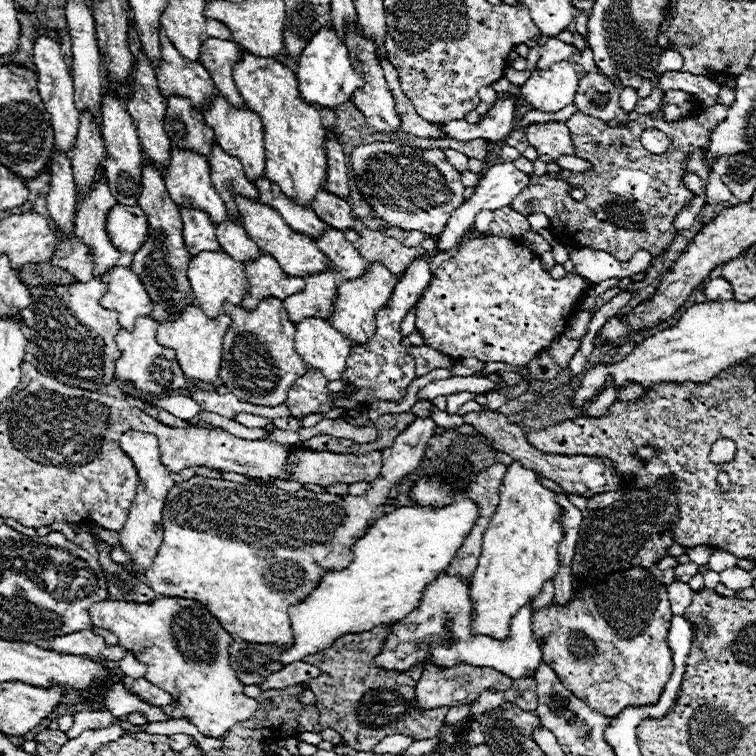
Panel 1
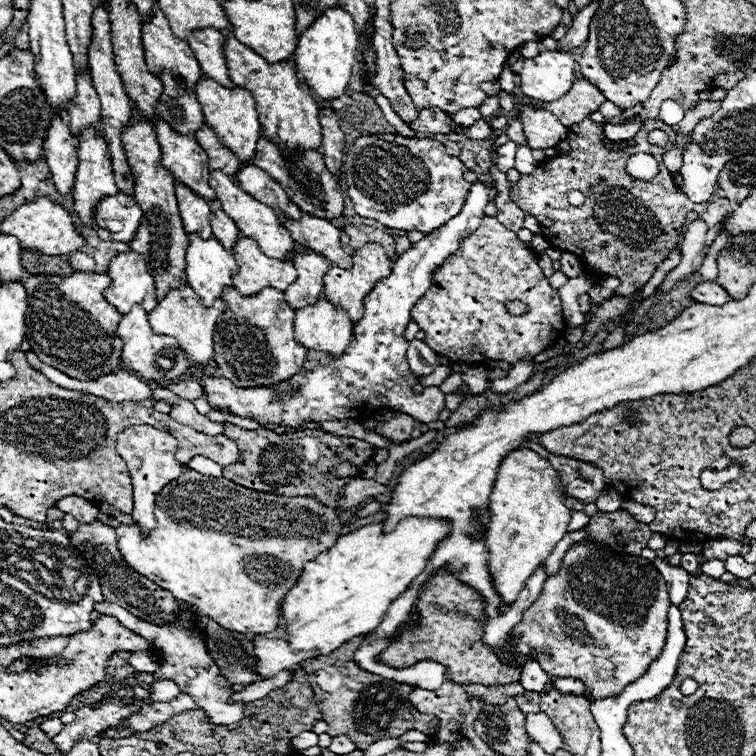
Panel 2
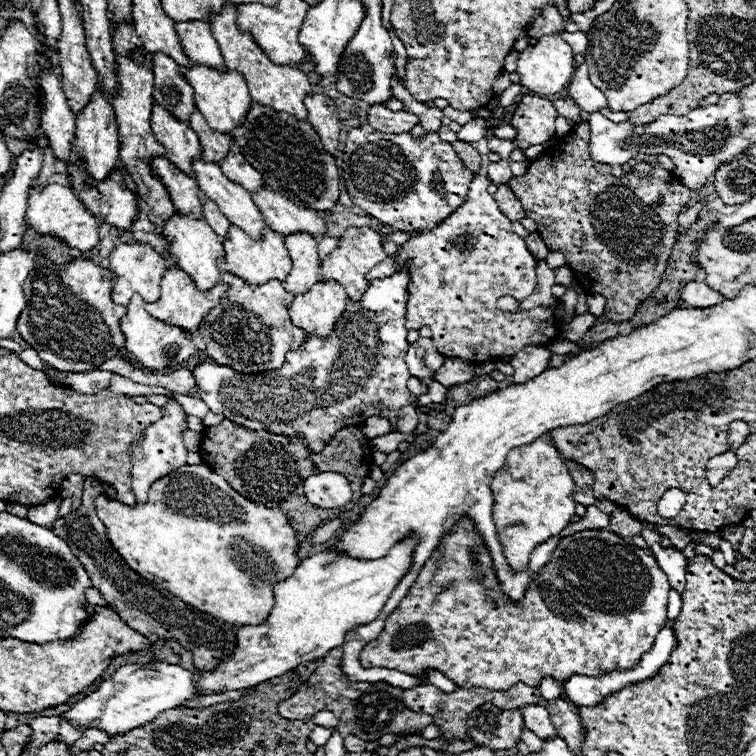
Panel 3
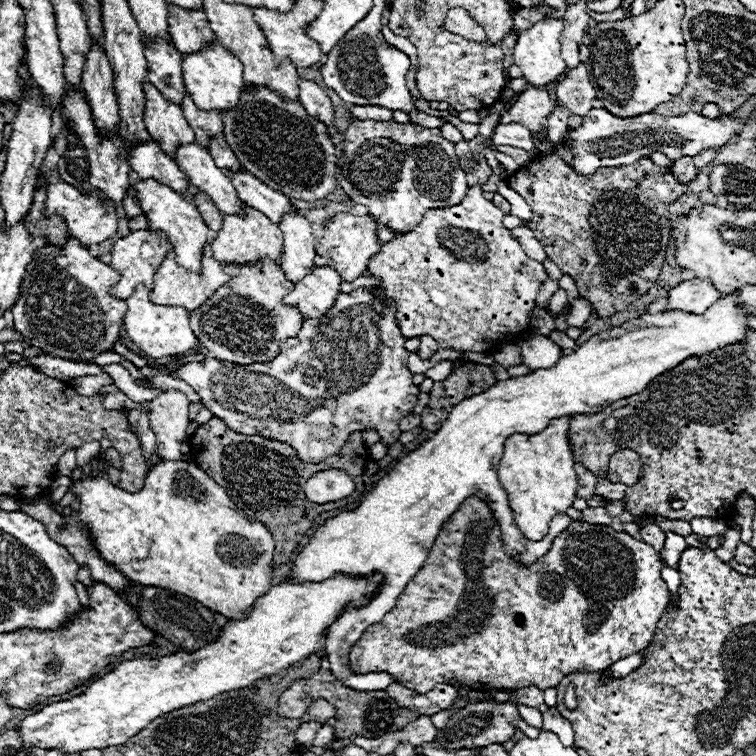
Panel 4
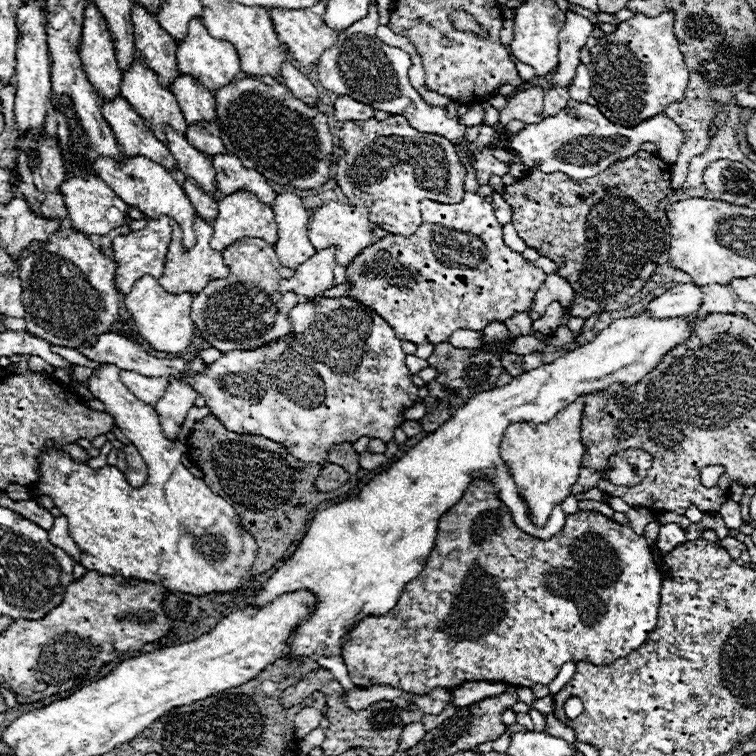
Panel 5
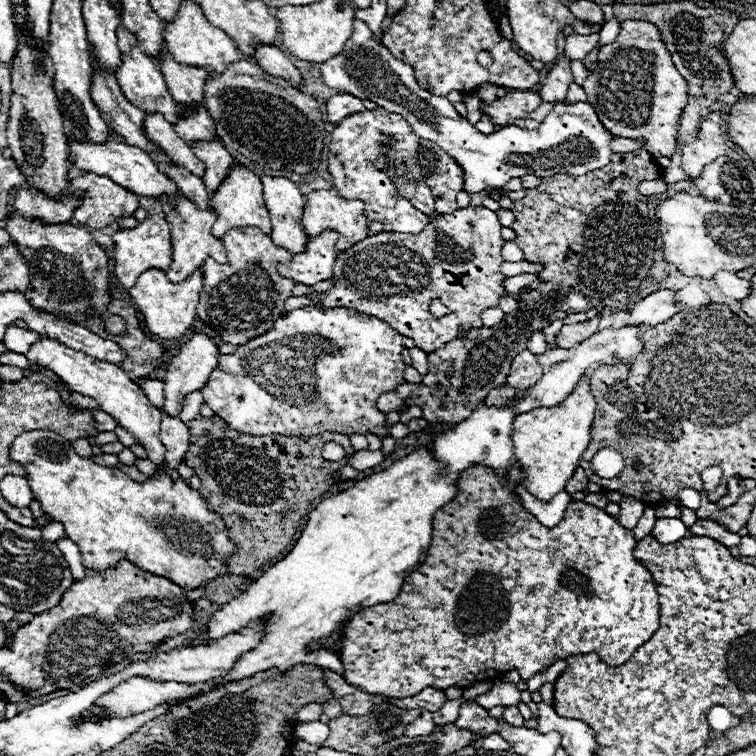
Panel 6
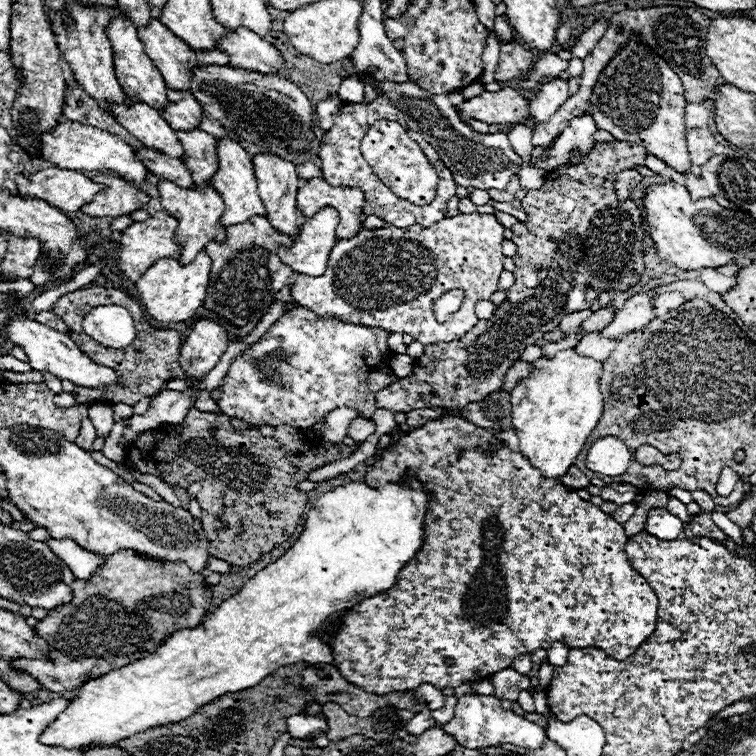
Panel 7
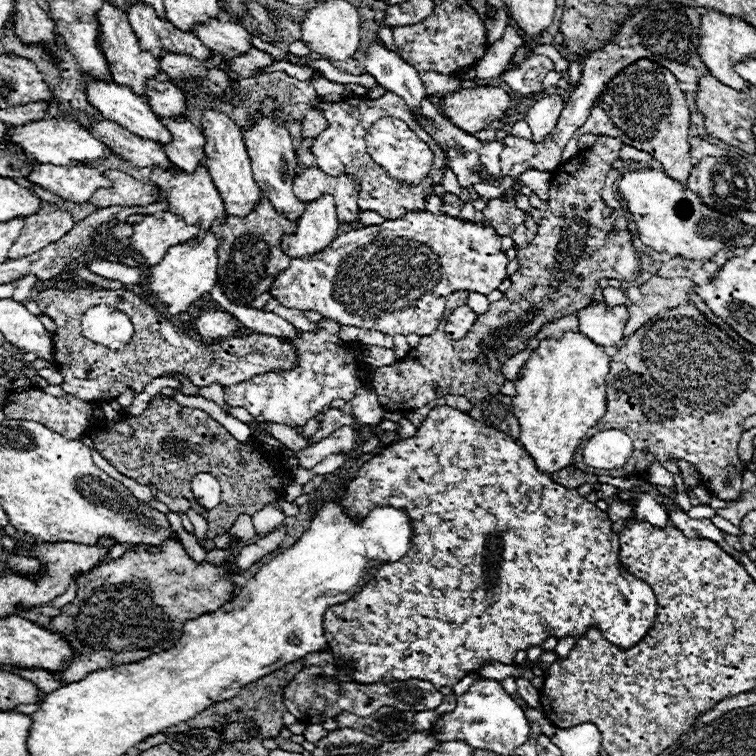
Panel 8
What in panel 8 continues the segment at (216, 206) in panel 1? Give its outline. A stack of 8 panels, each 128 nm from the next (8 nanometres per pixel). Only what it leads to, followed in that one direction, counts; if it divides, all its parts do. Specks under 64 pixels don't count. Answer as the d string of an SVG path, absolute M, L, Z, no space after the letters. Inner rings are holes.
M106 2L106 6L102 6L102 10L98 12L98 20L102 22L102 52L106 54L106 58L110 62L110 74L112 74L114 82L122 84L122 86L130 86L130 90L134 90L138 96L146 98L146 82L150 78L158 76L158 62L150 56L150 52L140 50L138 38L136 38L134 30L130 28L126 12L122 12Z

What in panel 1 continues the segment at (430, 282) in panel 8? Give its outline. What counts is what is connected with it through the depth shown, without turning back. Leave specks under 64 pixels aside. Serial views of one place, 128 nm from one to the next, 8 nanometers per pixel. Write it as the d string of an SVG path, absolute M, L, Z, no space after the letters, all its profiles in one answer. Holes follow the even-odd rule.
M474 236L460 246L460 252L442 262L434 272L432 284L424 298L416 304L416 330L424 336L424 344L452 358L478 358L482 362L506 362L510 366L528 364L540 350L564 332L568 318L576 312L578 300L596 284L580 274L566 274L554 280L542 268L538 256L526 246L518 246L512 238Z

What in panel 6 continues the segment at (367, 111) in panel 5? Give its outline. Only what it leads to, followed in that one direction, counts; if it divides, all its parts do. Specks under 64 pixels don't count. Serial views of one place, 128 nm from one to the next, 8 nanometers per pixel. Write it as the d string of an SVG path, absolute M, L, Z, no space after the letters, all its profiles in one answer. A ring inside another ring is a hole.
M336 94L326 102L326 120L332 124L342 122L346 116L364 112L364 104L360 98L352 96L352 94Z

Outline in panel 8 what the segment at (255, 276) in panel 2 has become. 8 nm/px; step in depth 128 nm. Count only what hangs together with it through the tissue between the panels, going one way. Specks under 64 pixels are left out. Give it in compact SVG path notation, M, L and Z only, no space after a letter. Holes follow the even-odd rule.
M206 110L202 114L202 132L206 134L206 168L210 170L210 176L214 178L214 184L218 186L218 192L224 200L226 216L248 216L262 200L262 192L254 182L250 158L240 128L228 116L218 114L214 110Z

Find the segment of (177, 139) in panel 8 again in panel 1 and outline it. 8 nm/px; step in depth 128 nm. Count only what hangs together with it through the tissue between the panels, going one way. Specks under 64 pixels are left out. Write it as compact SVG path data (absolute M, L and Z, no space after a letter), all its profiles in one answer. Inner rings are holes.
M328 228L320 238L316 238L316 246L334 262L334 270L338 270L342 278L356 280L366 272L366 260L340 230Z

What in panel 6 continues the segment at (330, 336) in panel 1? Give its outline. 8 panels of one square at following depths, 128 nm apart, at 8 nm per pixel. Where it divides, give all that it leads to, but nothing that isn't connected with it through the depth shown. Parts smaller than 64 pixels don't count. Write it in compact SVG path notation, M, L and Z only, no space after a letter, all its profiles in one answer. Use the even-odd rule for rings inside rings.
M326 232L318 238L308 238L306 252L292 256L290 264L278 266L278 272L304 286L314 286L320 280L328 280L336 262L336 240L338 234L334 232Z

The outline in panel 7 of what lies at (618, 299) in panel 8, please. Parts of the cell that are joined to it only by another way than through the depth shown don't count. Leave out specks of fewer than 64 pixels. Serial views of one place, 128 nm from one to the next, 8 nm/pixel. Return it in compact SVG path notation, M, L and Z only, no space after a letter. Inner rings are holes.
M604 308L604 310L598 310L598 312L592 312L590 318L586 318L580 326L580 334L588 334L588 332L598 332L602 330L602 326L610 324L614 318L614 310L612 308Z

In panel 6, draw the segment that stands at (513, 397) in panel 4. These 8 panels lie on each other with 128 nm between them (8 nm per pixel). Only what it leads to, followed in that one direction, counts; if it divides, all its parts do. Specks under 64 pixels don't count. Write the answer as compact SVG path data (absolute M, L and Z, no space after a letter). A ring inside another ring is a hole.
M640 326L598 330L576 348L570 360L554 364L534 386L526 388L510 402L502 406L478 404L466 420L458 422L446 432L438 432L434 436L432 452L418 448L386 470L356 482L346 492L322 500L316 510L310 512L310 520L290 554L266 570L242 596L224 604L224 608L212 616L206 632L200 634L200 638L184 644L190 646L218 640L244 628L252 620L270 616L266 638L250 654L244 654L222 682L208 682L206 686L182 686L178 682L150 682L146 678L130 678L130 682L116 686L96 704L100 710L106 710L108 716L136 714L186 694L200 690L210 692L212 688L218 688L226 682L238 682L268 668L286 670L300 662L314 664L342 676L344 666L340 658L320 646L320 642L340 628L350 616L354 616L354 612L382 602L392 602L398 596L406 572L424 562L426 550L432 542L434 514L458 494L458 476L474 464L490 466L496 474L504 476L515 460L510 440L514 416L542 406L560 406L592 366L612 366L622 360L632 360L642 350L644 342L640 340ZM516 486L514 492L516 492L516 496L518 496L522 508L528 510L530 514L534 514L534 518L536 518L542 526L546 526L546 528L554 528L554 526L562 520L564 512L566 512L566 508L568 508L568 502L572 500L570 494L562 492L562 494L556 494L548 504L542 504L542 502L536 500L532 494L528 494L524 486Z

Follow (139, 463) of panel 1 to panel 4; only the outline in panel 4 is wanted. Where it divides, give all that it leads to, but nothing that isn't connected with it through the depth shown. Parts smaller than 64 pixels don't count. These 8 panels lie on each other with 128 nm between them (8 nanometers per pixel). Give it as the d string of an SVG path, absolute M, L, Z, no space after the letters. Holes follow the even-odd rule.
M168 390L150 402L150 428L156 434L156 450L152 454L152 464L160 460L182 460L180 446L188 438L188 406L190 400L178 392Z

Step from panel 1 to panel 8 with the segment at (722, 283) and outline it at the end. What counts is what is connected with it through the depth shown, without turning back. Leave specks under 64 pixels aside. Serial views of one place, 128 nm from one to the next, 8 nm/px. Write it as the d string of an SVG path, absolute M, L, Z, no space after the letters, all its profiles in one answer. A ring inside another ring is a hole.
M590 302L586 310L578 312L580 332L586 334L594 344L618 346L624 340L624 330L628 324L628 306L606 308L606 304Z

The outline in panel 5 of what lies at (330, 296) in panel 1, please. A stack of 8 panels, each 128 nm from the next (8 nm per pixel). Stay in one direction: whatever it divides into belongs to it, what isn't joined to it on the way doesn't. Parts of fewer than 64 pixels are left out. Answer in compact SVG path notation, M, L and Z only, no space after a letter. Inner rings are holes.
M290 192L278 194L272 210L280 236L274 246L276 254L284 266L296 270L306 258L316 254L316 248L308 238L310 212L304 208L302 200Z

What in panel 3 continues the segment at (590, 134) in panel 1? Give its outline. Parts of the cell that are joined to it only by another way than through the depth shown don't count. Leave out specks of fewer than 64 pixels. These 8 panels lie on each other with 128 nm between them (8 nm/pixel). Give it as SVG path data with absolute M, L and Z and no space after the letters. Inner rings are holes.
M580 122L570 128L570 134L562 138L552 148L544 150L538 158L530 162L530 168L524 176L514 176L508 180L508 186L514 190L516 198L524 206L528 218L538 224L538 234L550 250L562 252L566 256L568 268L574 272L574 278L584 286L590 294L602 294L606 298L606 316L612 322L630 320L636 312L640 300L646 300L652 290L660 284L660 278L668 266L668 258L672 254L672 246L678 236L678 216L682 208L690 204L694 196L686 190L674 174L666 174L666 170L656 162L654 154L637 154L634 160L624 164L624 178L612 176L612 166L594 162L590 158L590 124ZM640 160L652 162L652 176L638 178L630 176L628 168Z

